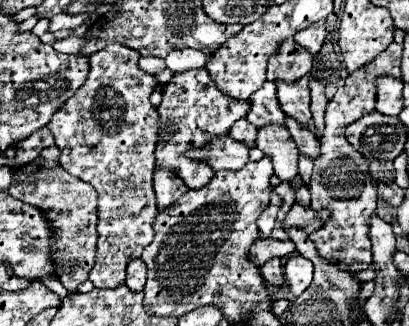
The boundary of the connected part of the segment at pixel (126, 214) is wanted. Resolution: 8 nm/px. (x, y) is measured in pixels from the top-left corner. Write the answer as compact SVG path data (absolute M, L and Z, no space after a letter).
M111 42L103 50L91 54L91 72L85 84L69 98L49 120L47 128L55 136L55 146L61 150L59 162L69 174L89 182L99 194L99 244L95 266L91 268L89 280L95 288L115 288L125 282L125 268L129 260L139 258L143 248L153 242L153 222L157 218L157 204L153 192L153 172L155 160L153 150L157 144L157 110L151 106L149 96L157 86L155 76L139 70L139 52L127 48L119 42Z

